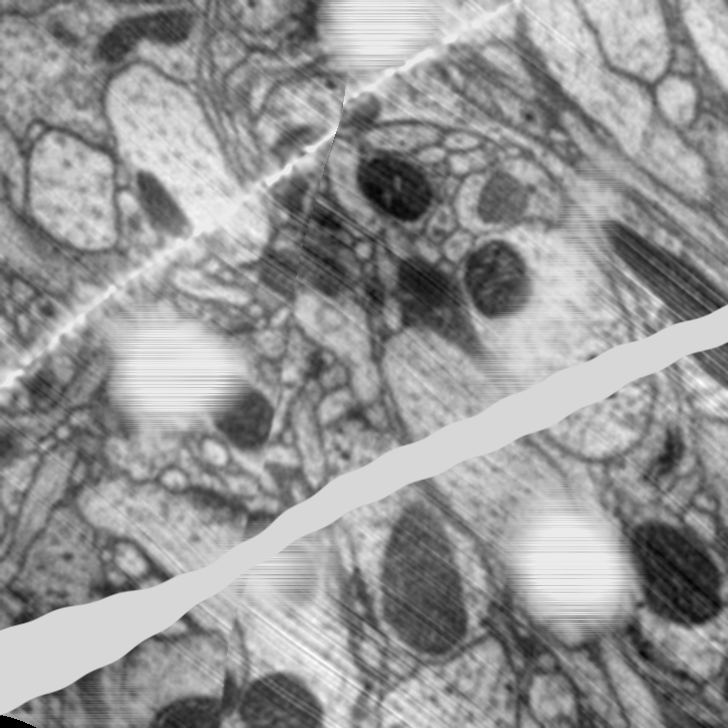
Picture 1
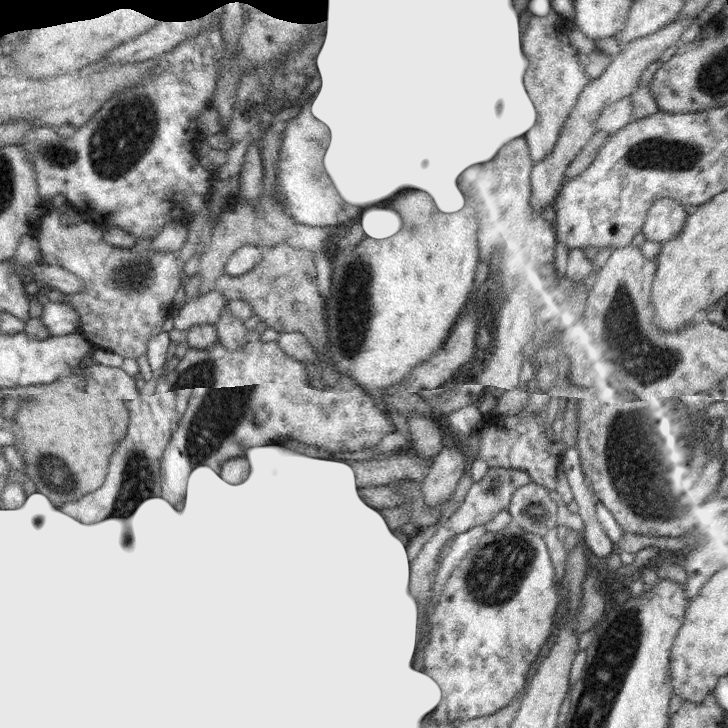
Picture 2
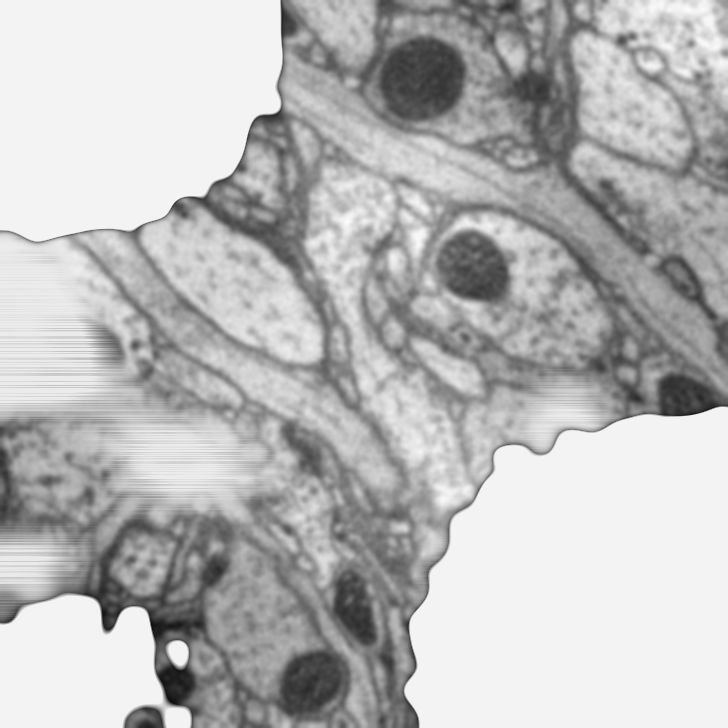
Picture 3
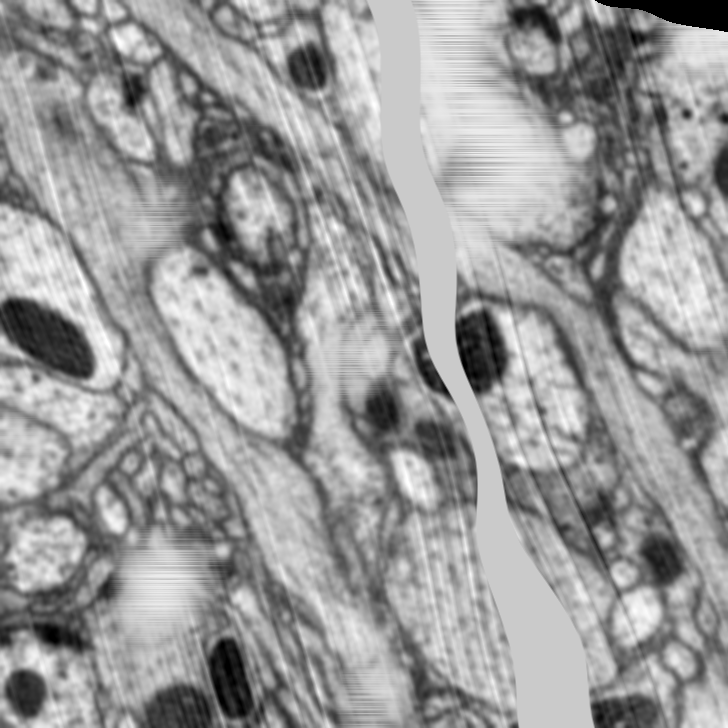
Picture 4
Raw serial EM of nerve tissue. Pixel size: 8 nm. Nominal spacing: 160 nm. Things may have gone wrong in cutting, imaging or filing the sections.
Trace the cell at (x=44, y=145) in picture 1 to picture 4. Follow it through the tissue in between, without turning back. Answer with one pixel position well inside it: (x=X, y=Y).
(x=40, y=305)

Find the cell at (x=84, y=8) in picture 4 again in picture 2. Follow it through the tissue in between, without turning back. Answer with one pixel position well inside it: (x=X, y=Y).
(x=599, y=6)

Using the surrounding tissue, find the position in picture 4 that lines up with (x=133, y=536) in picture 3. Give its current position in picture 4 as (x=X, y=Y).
(x=48, y=534)

